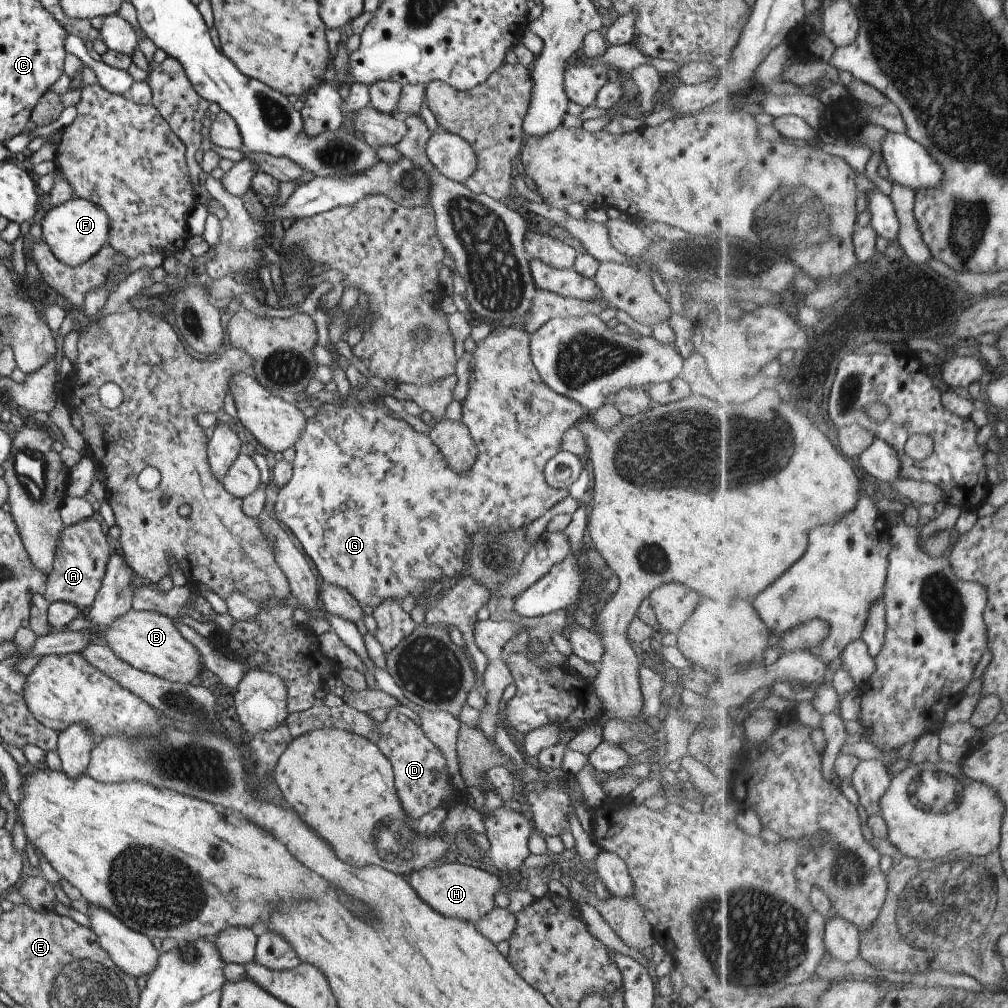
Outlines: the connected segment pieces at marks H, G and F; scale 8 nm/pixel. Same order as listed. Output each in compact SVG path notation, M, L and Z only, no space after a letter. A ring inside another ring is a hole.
M458 863L425 866L423 870L411 872L407 876L407 881L410 888L417 892L417 896L435 912L468 923L474 923L493 910L495 907L493 898L500 886L497 876L485 870Z
M512 322L501 323L493 325L486 338L475 342L471 358L473 366L469 371L467 382L467 394L460 403L460 421L468 428L469 436L477 450L477 458L475 458L473 466L463 474L457 474L457 472L451 470L450 466L447 466L447 462L443 460L443 455L433 446L433 442L427 435L415 432L407 422L397 420L393 414L385 414L385 408L383 408L384 405L381 402L383 395L380 392L371 392L370 399L376 399L377 406L372 406L370 400L365 406L359 404L355 399L355 391L352 391L347 396L338 396L337 401L331 404L322 403L321 406L316 408L315 414L306 419L303 434L297 438L297 442L292 446L295 456L292 462L291 478L277 492L273 510L278 521L285 524L287 530L297 538L297 542L301 544L301 551L311 558L311 562L315 564L315 570L318 570L319 576L325 583L346 590L359 602L359 606L371 606L374 609L387 598L395 598L400 602L405 596L413 596L414 604L421 606L421 604L426 604L431 596L431 594L428 594L428 597L425 597L425 592L427 592L427 588L433 580L452 576L458 577L461 570L466 568L466 550L470 538L473 537L475 532L483 530L484 533L489 532L492 535L497 535L503 531L517 530L517 528L527 526L533 520L543 516L554 504L568 495L567 490L551 488L545 482L543 469L547 460L560 451L559 444L561 444L563 433L579 422L584 410L570 398L551 392L541 382L538 372L531 362L528 335L525 331L513 325Z
M73 198L52 206L45 212L45 216L40 220L40 239L49 247L51 254L63 265L79 266L85 264L89 258L97 254L102 246L107 242L107 230L109 230L109 218L99 205L89 202L89 200Z

